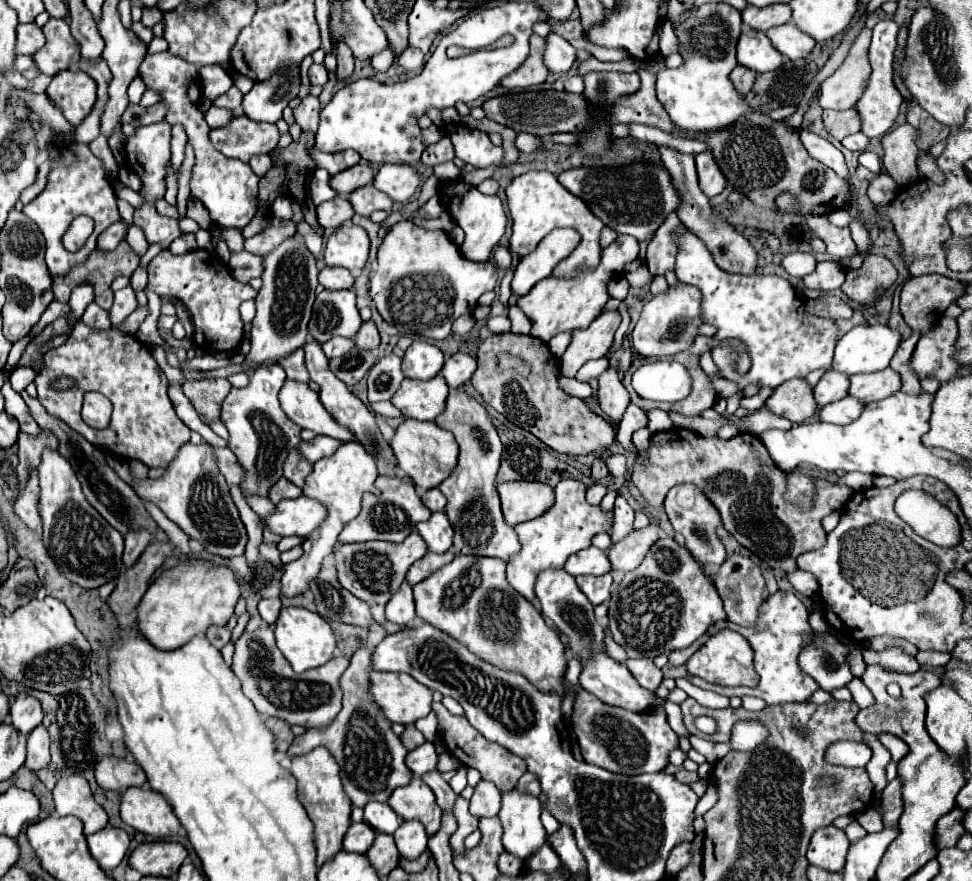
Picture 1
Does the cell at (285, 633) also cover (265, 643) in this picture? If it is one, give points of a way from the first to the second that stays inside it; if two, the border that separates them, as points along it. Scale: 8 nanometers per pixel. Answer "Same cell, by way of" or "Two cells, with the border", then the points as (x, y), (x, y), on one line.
Two cells, with the border (272, 627), (277, 648), (283, 653), (283, 656), (295, 672), (303, 673), (307, 670), (320, 668), (336, 656)

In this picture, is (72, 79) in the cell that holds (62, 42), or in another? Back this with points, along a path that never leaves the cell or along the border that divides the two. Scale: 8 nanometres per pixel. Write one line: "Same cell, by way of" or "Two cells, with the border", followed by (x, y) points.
Two cells, with the border (53, 77), (55, 77), (58, 73), (64, 72), (65, 70), (72, 70), (74, 68), (77, 68)

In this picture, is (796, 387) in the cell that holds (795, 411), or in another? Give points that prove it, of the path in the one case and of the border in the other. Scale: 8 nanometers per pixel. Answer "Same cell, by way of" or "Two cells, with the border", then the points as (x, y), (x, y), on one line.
Same cell, by way of (799, 399)

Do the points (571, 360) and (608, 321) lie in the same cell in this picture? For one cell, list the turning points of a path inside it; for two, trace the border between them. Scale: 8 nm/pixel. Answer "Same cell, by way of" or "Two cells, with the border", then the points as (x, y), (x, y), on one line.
Same cell, by way of (574, 352)

